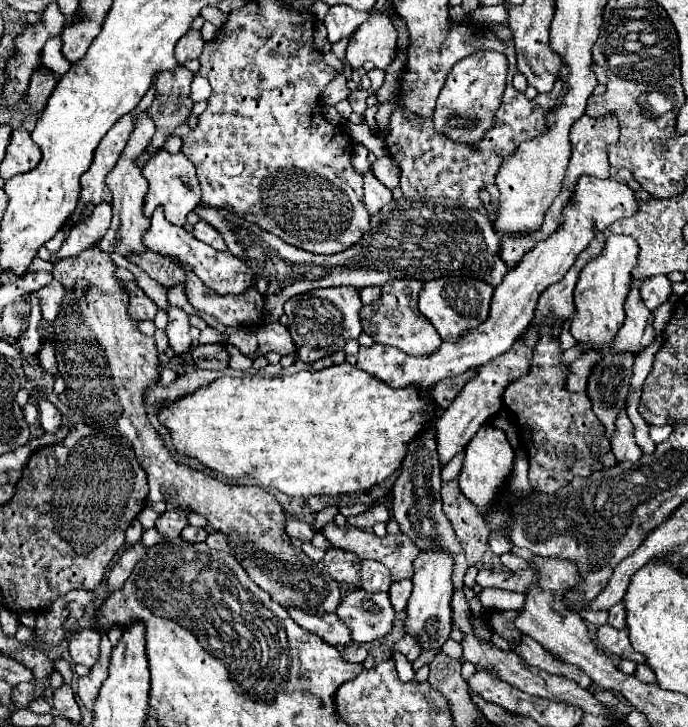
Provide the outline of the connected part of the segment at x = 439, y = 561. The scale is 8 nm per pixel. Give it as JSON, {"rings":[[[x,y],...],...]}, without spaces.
{"rings":[[[420,552],[414,560],[414,590],[406,606],[406,622],[404,632],[414,636],[422,650],[438,652],[442,644],[450,638],[452,632],[452,608],[450,600],[454,594],[452,588],[452,556],[448,552]]]}

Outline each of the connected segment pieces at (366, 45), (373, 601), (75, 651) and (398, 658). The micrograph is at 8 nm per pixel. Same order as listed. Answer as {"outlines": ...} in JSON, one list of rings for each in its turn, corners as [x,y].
{"outlines":[[[[372,12],[368,20],[352,34],[346,48],[346,60],[354,70],[372,62],[386,70],[396,58],[396,30],[386,14]]],[[[366,590],[346,592],[338,606],[338,616],[352,630],[352,640],[358,644],[384,638],[394,626],[394,608],[386,592],[370,594]]],[[[76,628],[70,636],[70,656],[76,664],[92,666],[98,662],[98,646],[100,646],[100,632],[94,628]]],[[[394,654],[394,658],[392,658],[394,662],[396,662],[396,670],[398,670],[398,676],[400,676],[400,680],[402,682],[412,682],[414,680],[414,668],[412,668],[412,664],[406,660],[406,656],[402,656],[402,654]]]]}

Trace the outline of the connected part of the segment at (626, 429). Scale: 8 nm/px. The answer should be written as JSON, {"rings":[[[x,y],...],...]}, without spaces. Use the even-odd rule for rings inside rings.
{"rings":[[[626,410],[620,412],[616,422],[618,424],[616,424],[616,432],[614,432],[614,438],[612,438],[612,454],[616,456],[618,462],[624,462],[624,460],[636,462],[642,456],[642,452],[640,452],[640,448],[636,446],[636,442],[632,438],[634,428],[632,428],[632,422],[628,420]]]}

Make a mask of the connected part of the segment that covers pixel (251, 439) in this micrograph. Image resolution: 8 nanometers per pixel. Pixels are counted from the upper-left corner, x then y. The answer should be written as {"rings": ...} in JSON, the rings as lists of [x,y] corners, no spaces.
{"rings":[[[348,362],[338,364],[338,366],[330,366],[330,368],[320,370],[320,372],[298,372],[294,376],[284,376],[284,378],[262,378],[262,376],[236,376],[236,378],[230,378],[230,376],[222,376],[216,382],[208,384],[206,388],[200,388],[194,394],[184,396],[178,402],[166,404],[164,408],[158,410],[158,418],[170,430],[172,442],[174,442],[178,452],[198,458],[204,466],[208,466],[208,468],[212,468],[216,472],[222,472],[228,478],[250,476],[258,484],[262,484],[266,488],[280,490],[282,494],[294,496],[294,498],[308,498],[308,496],[316,496],[316,494],[318,496],[352,494],[352,492],[360,492],[360,490],[370,490],[372,486],[384,482],[390,474],[394,474],[402,466],[402,460],[406,456],[406,444],[410,444],[410,440],[414,440],[414,436],[418,432],[422,432],[422,424],[426,424],[426,420],[422,420],[422,416],[434,416],[434,408],[430,408],[430,404],[426,404],[426,400],[422,400],[418,386],[408,386],[404,390],[394,390],[388,384],[384,384],[382,380],[366,374],[364,370],[350,366]]]}

